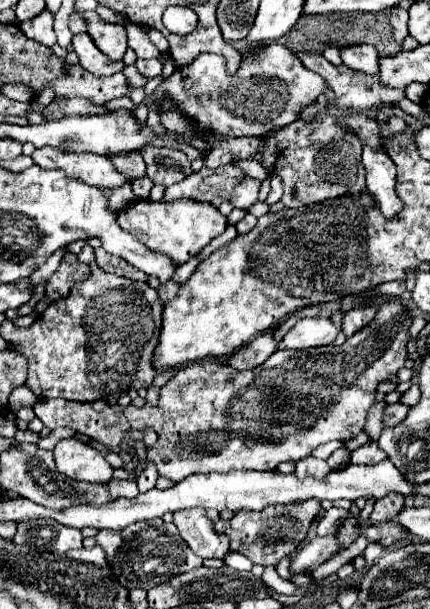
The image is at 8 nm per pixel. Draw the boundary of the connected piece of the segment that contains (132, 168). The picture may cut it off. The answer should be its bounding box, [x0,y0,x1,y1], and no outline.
[109,153,145,179]

